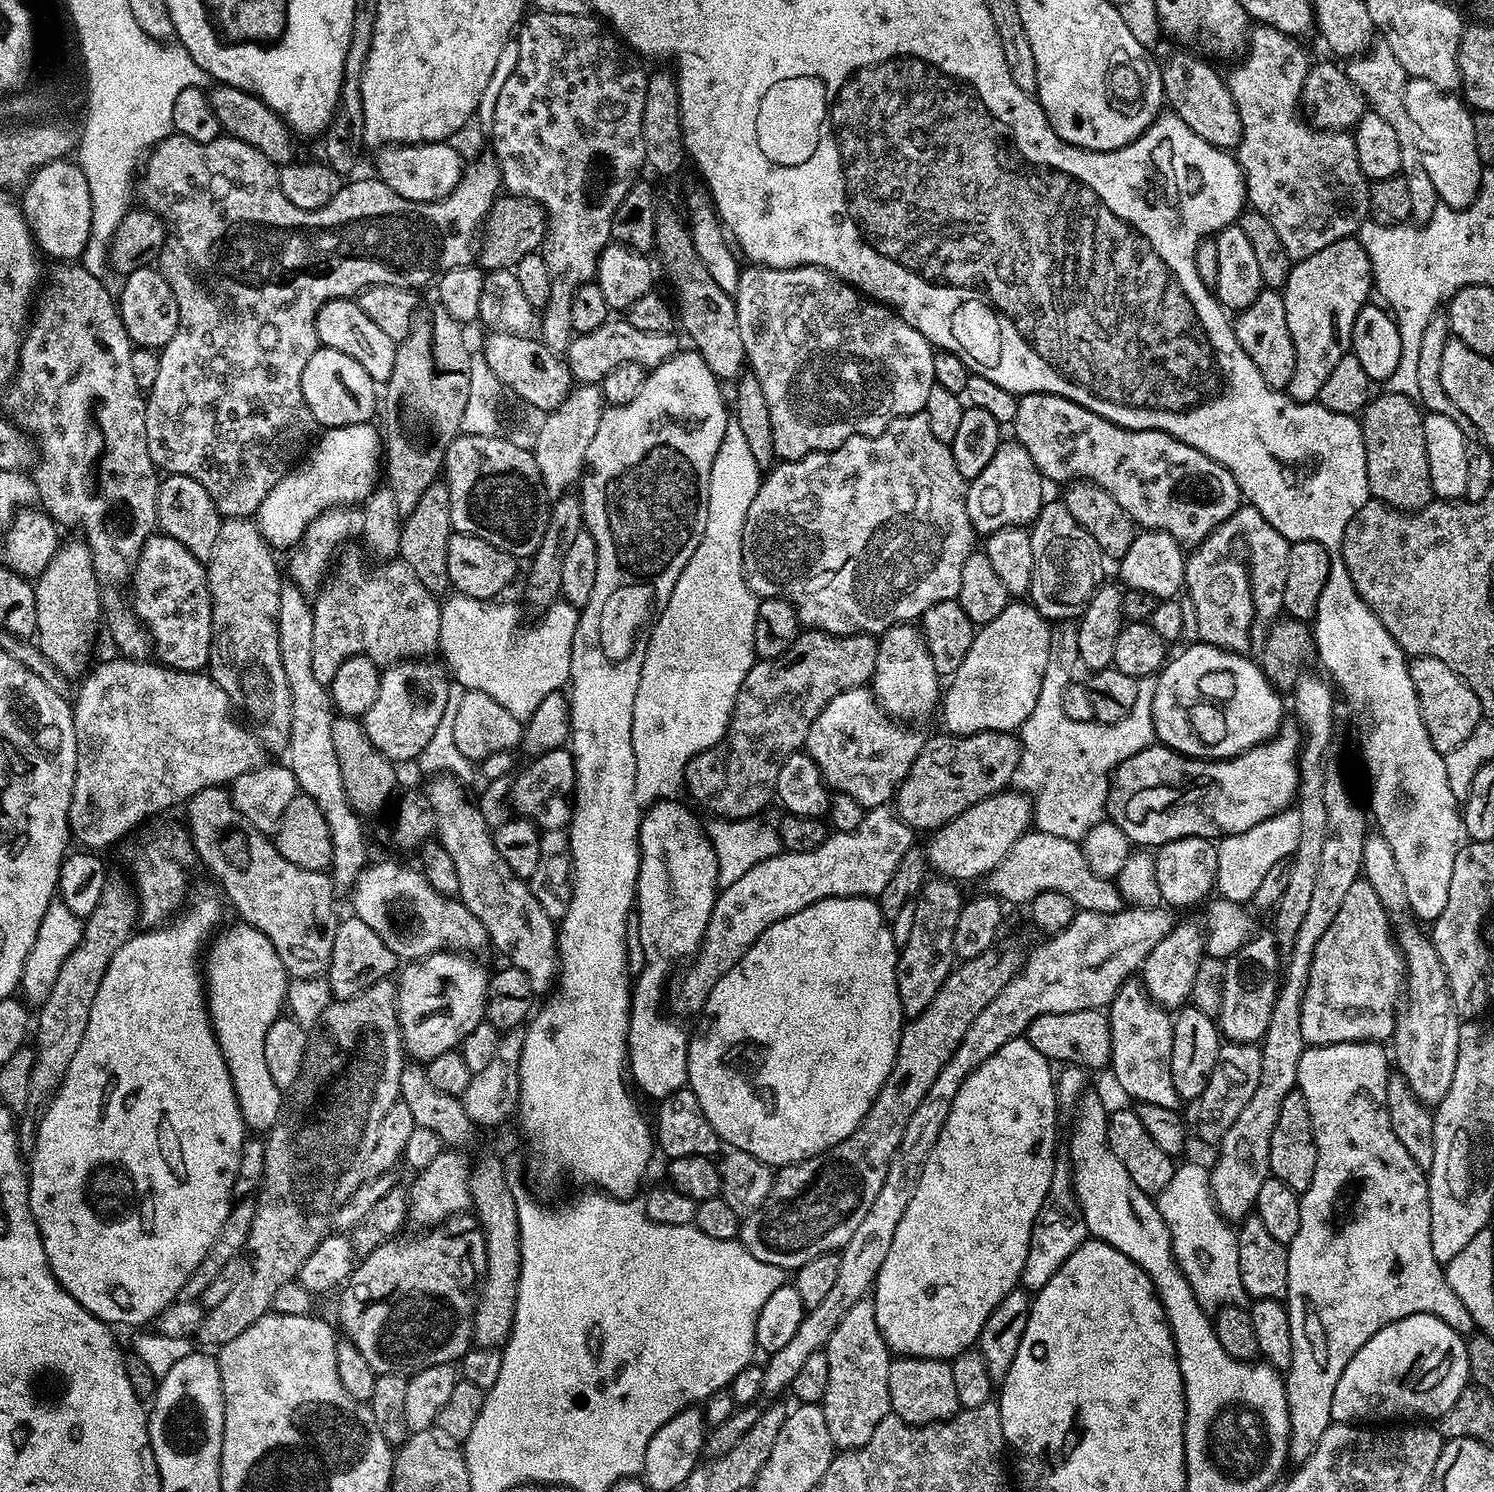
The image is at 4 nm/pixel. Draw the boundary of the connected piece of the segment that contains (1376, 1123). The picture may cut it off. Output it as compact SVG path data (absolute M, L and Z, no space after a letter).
M1346 1042L1345 1044L1308 1046L1305 1047L1302 1058L1298 1058L1298 1078L1296 1082L1298 1091L1306 1098L1306 1106L1310 1106L1312 1129L1314 1130L1316 1149L1318 1150L1318 1166L1314 1170L1312 1184L1302 1193L1300 1198L1302 1226L1298 1226L1298 1235L1288 1245L1290 1282L1288 1283L1286 1307L1290 1318L1290 1338L1294 1342L1294 1358L1286 1370L1284 1393L1286 1394L1288 1421L1290 1422L1288 1458L1296 1466L1306 1462L1306 1458L1310 1458L1310 1454L1314 1454L1314 1449L1318 1447L1322 1434L1326 1434L1326 1430L1334 1423L1332 1419L1334 1388L1342 1377L1342 1372L1346 1370L1347 1363L1383 1327L1390 1326L1391 1323L1398 1322L1399 1319L1404 1319L1408 1315L1434 1315L1461 1334L1471 1333L1474 1328L1470 1310L1466 1310L1466 1306L1462 1306L1462 1298L1458 1298L1458 1294L1454 1294L1454 1290L1450 1290L1450 1286L1444 1277L1444 1268L1434 1258L1434 1250L1430 1242L1428 1178L1425 1169L1420 1168L1418 1162L1414 1162L1414 1158L1410 1158L1410 1154L1406 1154L1402 1142L1398 1142L1398 1138L1390 1126L1388 1099L1386 1098L1389 1075L1390 1056L1385 1045L1380 1042Z

